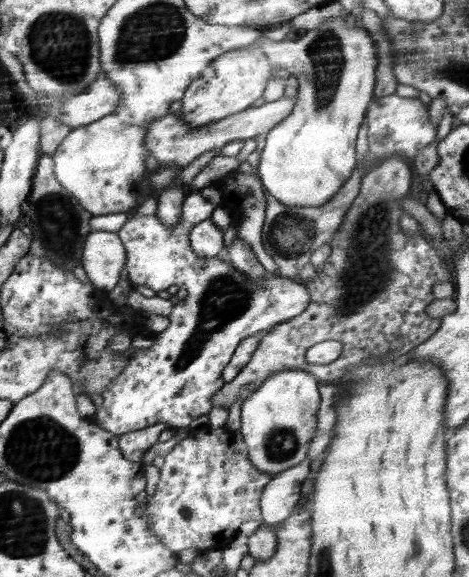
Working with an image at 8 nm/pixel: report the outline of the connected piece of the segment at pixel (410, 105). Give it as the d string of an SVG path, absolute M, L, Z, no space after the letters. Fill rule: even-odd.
M398 94L390 96L375 97L371 105L368 107L368 118L365 125L368 127L367 135L369 141L369 151L379 157L388 157L391 155L399 155L403 158L412 159L417 155L417 151L425 149L429 143L435 141L437 137L437 124L431 122L428 107L425 106L419 98L407 98Z

